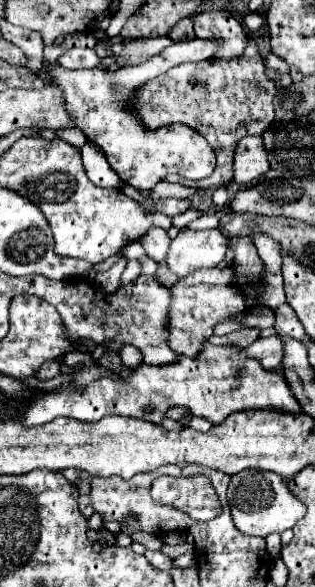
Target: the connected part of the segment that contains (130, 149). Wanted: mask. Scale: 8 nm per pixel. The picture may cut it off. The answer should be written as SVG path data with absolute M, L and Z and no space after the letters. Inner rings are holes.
M192 39L186 43L172 43L160 55L150 57L140 65L122 67L116 73L108 73L100 67L80 71L56 67L52 69L52 77L64 91L66 109L76 119L76 127L88 137L88 141L96 143L104 151L108 163L118 173L118 177L138 191L150 191L166 175L172 173L178 173L184 179L192 181L208 177L216 167L216 155L208 141L188 125L173 124L159 129L144 129L144 125L140 125L140 121L132 117L128 105L140 89L140 85L144 85L148 79L166 73L170 67L176 67L178 63L210 59L216 47L218 45L214 41Z

